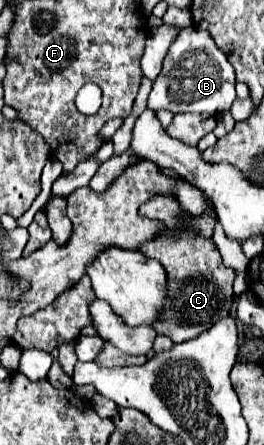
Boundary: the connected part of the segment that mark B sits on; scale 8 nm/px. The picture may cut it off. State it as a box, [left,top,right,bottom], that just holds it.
[148,27,236,113]

